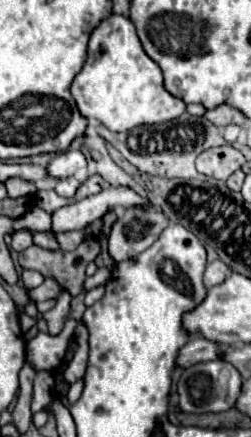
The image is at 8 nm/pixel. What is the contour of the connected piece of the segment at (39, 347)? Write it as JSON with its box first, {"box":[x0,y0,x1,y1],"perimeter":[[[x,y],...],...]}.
{"box":[27,318,77,370],"perimeter":[[[67,318],[65,328],[59,336],[49,336],[49,334],[37,334],[33,340],[27,344],[27,358],[35,366],[35,370],[53,370],[61,364],[69,338],[73,336],[77,326],[77,320]]]}

